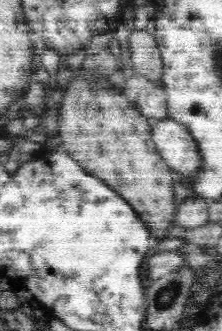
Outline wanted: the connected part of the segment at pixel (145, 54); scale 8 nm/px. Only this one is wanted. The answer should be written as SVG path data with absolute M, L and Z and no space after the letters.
M134 30L129 37L131 67L135 75L146 78L146 81L163 85L164 75L162 54L158 51L153 34L147 31Z

